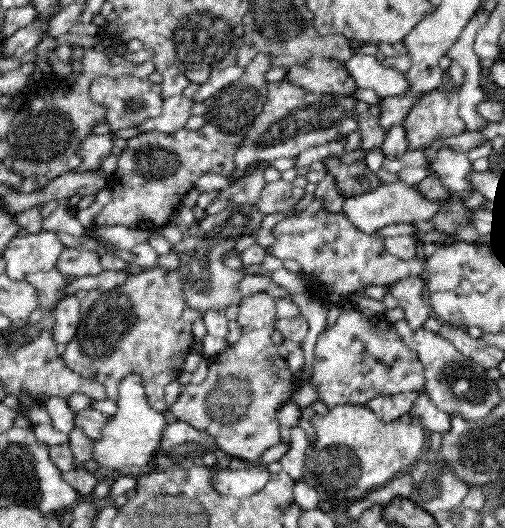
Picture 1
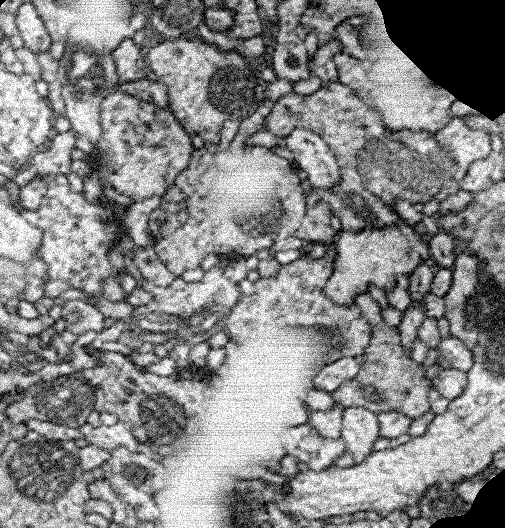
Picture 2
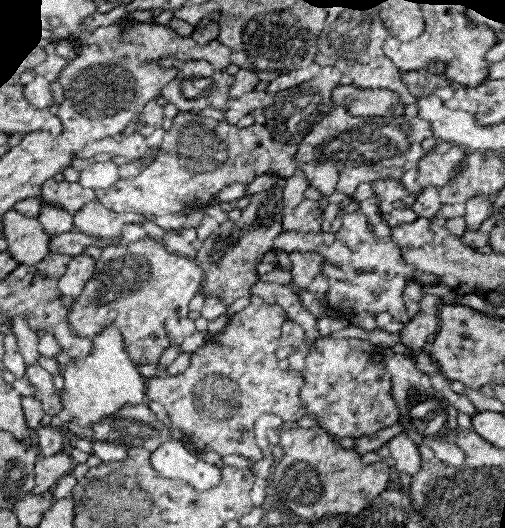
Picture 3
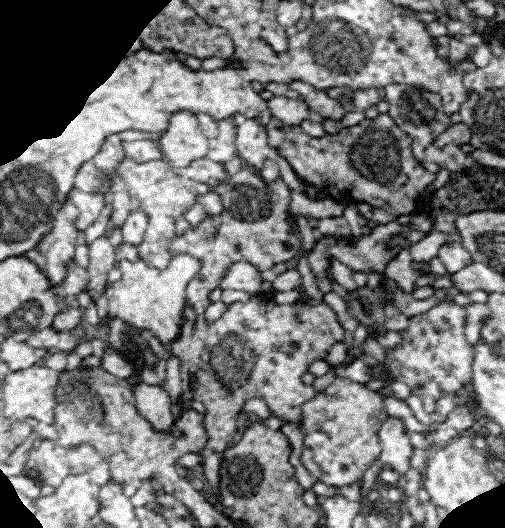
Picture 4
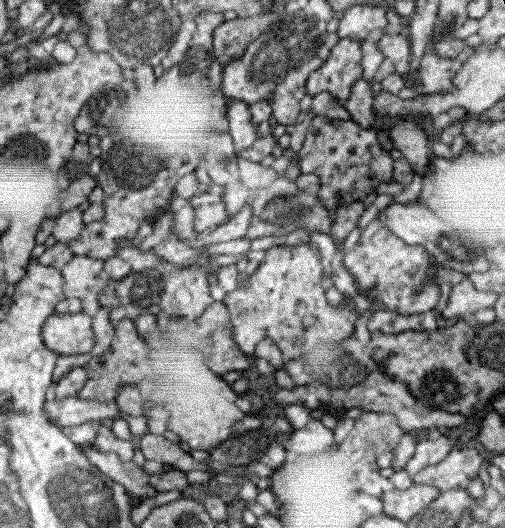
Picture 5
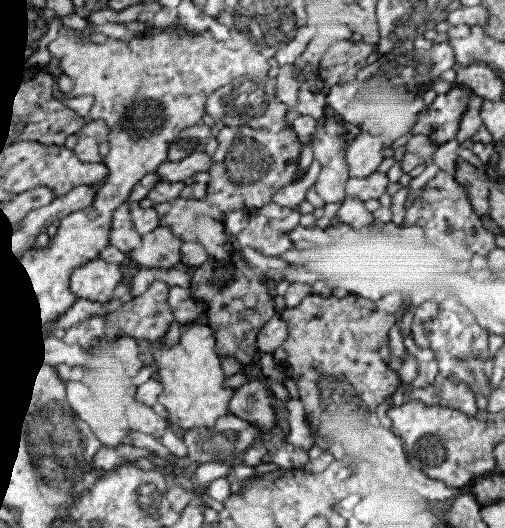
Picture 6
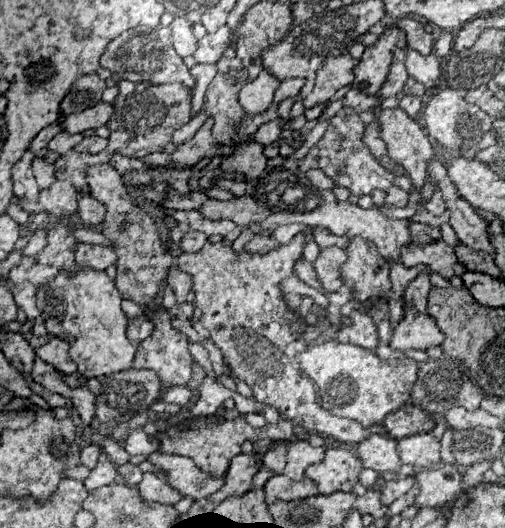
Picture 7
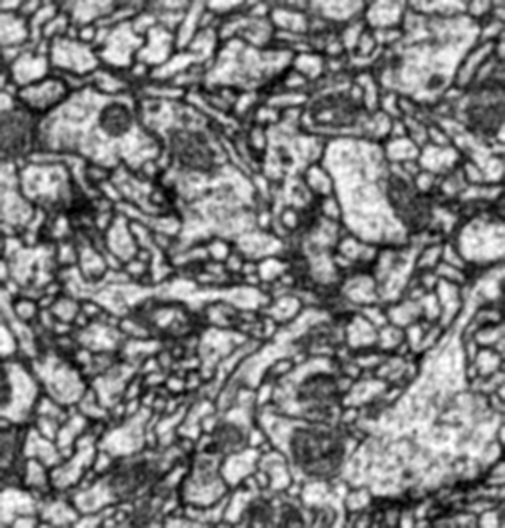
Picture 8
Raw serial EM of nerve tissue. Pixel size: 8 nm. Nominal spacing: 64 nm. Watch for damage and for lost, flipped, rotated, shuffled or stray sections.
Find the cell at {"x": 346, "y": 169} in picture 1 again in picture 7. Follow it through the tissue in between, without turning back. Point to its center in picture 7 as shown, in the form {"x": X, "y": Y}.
{"x": 369, "y": 78}

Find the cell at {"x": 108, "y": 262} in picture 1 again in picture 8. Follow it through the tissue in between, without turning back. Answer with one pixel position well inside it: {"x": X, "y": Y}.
{"x": 360, "y": 287}

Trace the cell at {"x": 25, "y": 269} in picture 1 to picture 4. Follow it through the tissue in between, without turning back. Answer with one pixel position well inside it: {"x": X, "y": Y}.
{"x": 254, "y": 107}

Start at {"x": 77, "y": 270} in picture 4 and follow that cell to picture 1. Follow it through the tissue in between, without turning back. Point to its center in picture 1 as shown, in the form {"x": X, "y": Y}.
{"x": 61, "y": 455}

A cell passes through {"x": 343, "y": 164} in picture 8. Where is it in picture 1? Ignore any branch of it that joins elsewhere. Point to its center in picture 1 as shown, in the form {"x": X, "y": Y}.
{"x": 134, "y": 436}

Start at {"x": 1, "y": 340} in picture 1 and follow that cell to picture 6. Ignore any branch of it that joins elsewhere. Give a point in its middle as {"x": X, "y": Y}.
{"x": 147, "y": 319}

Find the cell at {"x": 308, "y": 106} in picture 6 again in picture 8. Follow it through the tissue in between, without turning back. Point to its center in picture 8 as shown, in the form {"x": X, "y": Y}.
{"x": 235, "y": 465}

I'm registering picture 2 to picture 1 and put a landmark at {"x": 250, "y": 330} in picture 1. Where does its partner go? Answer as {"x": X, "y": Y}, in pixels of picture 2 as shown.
{"x": 193, "y": 248}

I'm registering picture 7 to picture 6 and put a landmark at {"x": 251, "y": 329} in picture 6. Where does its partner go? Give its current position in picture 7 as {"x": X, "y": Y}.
{"x": 155, "y": 279}

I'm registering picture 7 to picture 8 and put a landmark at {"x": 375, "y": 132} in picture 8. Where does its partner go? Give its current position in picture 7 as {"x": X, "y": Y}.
{"x": 80, "y": 374}

